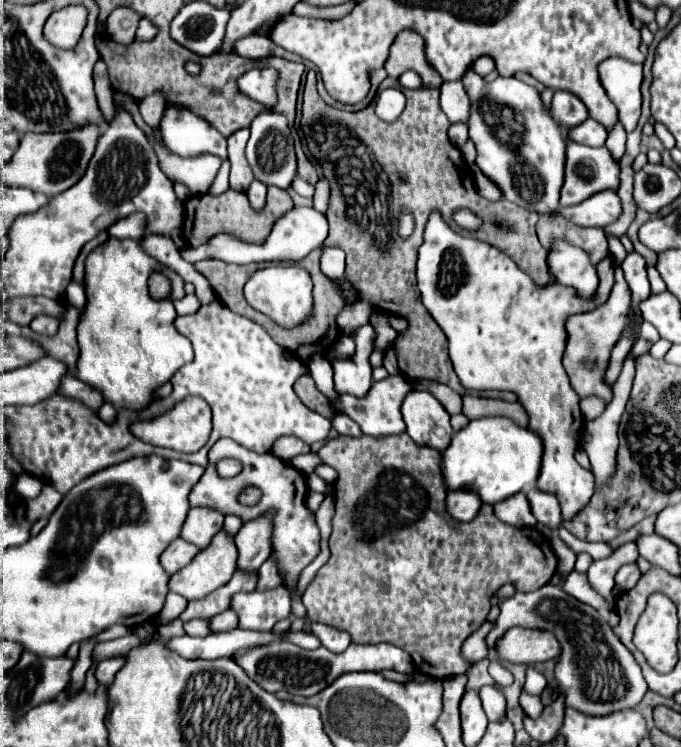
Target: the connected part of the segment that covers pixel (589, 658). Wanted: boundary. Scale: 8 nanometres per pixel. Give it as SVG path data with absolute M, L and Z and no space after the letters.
M545 584L535 592L515 592L501 600L499 608L501 614L486 636L489 648L495 648L499 636L513 626L555 632L557 640L565 646L565 662L555 668L559 690L565 692L565 706L577 708L589 716L607 716L617 710L633 708L645 696L647 684L631 652L623 648L621 640L595 608L569 596L561 586Z

